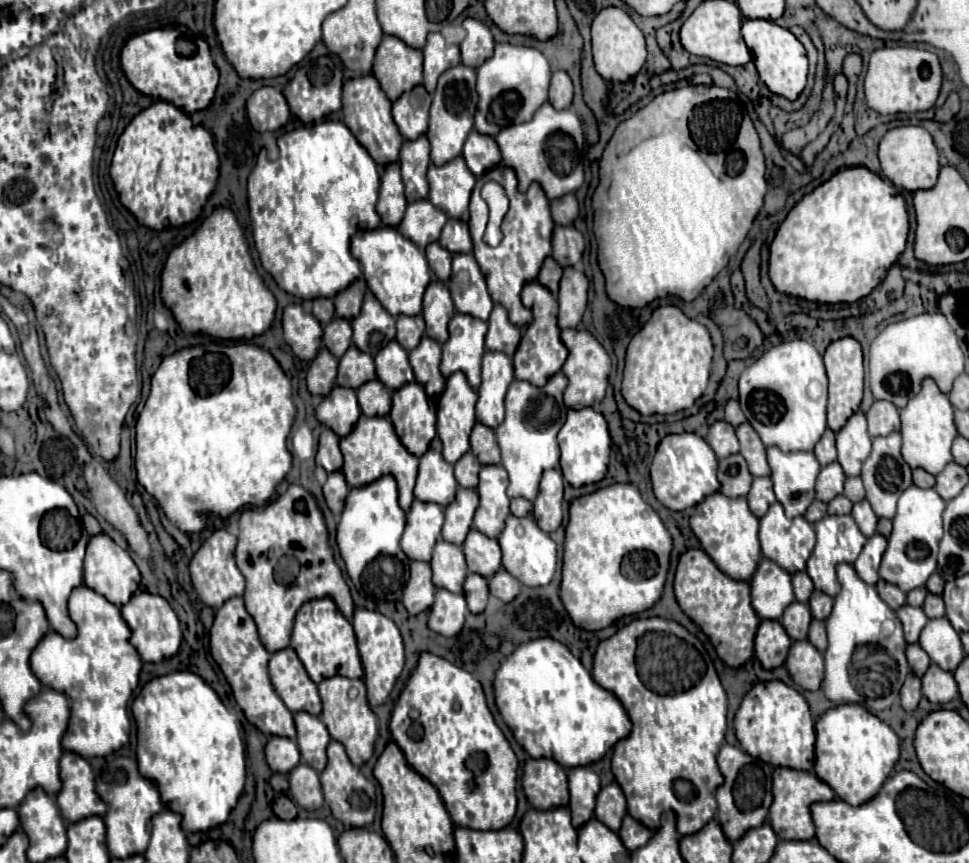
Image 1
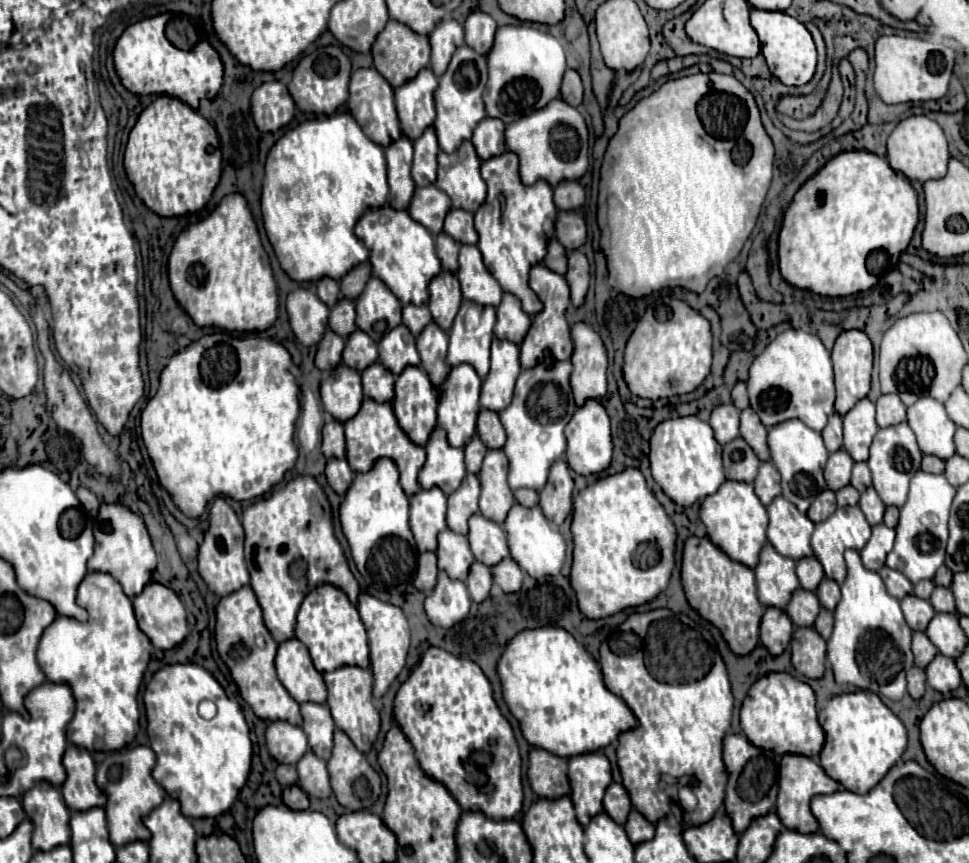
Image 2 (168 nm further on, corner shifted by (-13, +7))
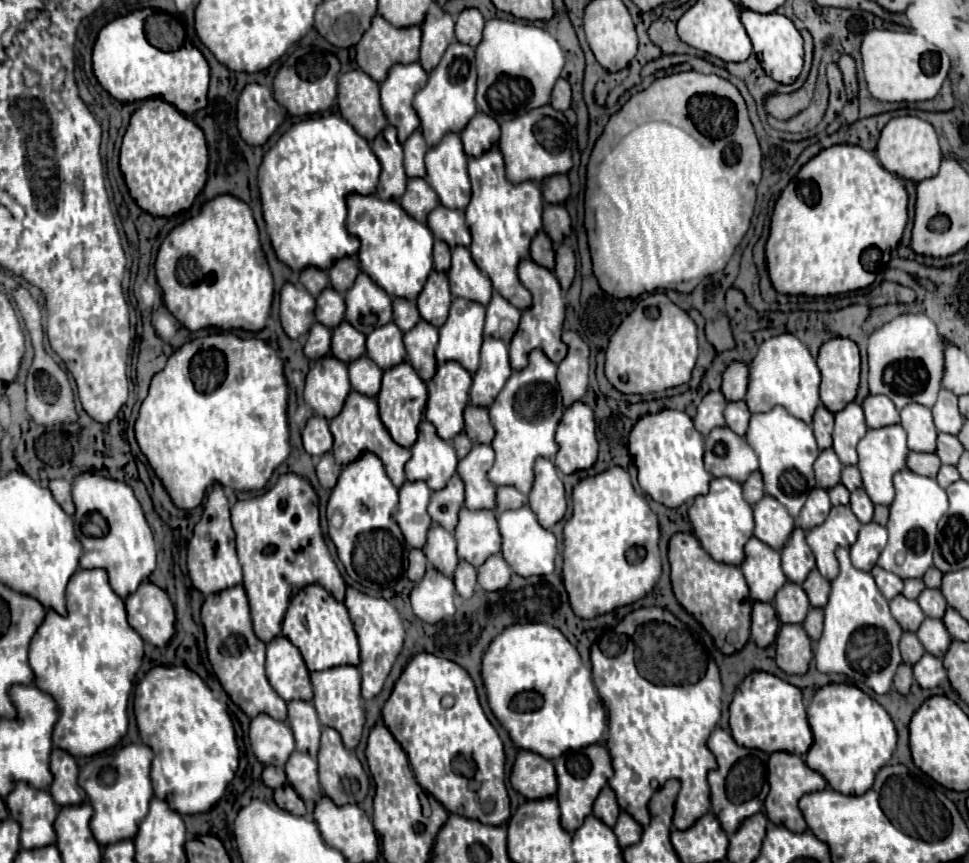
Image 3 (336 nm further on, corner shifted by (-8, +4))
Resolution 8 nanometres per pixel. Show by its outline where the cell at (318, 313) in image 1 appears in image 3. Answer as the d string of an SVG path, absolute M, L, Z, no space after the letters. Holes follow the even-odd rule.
M306 268L300 274L300 282L312 296L318 296L324 288L330 286L330 280L326 280L326 270L318 270L318 268Z

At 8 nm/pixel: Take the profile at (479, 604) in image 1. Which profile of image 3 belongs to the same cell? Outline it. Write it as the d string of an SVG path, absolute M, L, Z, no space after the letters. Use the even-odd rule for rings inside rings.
M460 560L458 568L456 568L456 572L454 572L454 584L456 584L456 592L458 592L464 600L472 598L474 586L476 586L476 582L478 582L476 578L478 578L476 568L474 568L472 564L468 564L466 560Z

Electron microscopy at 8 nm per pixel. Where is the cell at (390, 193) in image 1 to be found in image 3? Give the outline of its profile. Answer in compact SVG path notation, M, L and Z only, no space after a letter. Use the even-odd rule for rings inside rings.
M388 126L380 132L372 142L372 150L382 164L376 196L382 200L400 200L408 178L404 172L404 152L396 138L396 128Z

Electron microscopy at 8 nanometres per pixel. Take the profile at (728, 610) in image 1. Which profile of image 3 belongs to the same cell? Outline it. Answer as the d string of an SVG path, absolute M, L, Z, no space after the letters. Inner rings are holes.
M674 534L668 548L676 600L712 634L716 646L724 654L734 654L742 650L750 638L752 616L752 600L742 570L712 560L692 534Z

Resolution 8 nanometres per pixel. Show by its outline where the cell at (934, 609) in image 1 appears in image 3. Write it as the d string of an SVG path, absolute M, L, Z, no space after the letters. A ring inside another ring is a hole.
M926 588L918 596L918 604L920 604L922 612L930 618L942 618L944 612L946 612L946 606L948 606L942 592L940 590L930 590L930 588Z

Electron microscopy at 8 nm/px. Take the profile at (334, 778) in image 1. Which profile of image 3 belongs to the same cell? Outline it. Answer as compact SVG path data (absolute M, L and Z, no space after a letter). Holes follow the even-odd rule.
M334 728L322 730L322 744L320 744L320 754L318 754L318 776L320 776L324 794L338 806L362 804L370 790L370 780L368 780L360 760L356 758L356 752L348 750L342 744L342 738Z

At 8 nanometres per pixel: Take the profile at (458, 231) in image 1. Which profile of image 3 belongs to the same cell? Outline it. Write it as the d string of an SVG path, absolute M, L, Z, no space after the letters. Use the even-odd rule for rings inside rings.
M438 206L428 216L428 228L434 232L434 238L444 240L450 248L470 244L470 230L464 220L464 210L448 210Z

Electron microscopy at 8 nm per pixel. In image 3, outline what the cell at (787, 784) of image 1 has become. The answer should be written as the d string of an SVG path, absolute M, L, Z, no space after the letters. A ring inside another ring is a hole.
M774 752L774 754L770 754L770 760L768 760L768 784L770 784L770 792L764 802L768 820L772 820L774 824L784 826L792 832L804 832L808 826L806 826L806 820L798 808L798 800L808 792L824 790L826 780L818 772L808 768L806 762L802 760L802 756L790 754L790 752Z

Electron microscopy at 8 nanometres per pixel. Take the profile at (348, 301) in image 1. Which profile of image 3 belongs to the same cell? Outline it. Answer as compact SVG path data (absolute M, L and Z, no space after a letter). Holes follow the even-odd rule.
M348 256L348 258L342 258L338 260L332 268L330 268L330 286L344 294L348 288L352 288L356 276L360 272L360 264L358 264L358 258L356 256Z

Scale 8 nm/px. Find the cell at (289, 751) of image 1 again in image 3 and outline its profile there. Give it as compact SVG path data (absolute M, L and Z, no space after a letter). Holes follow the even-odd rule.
M258 714L250 722L250 744L264 766L284 766L294 752L294 734L288 724Z

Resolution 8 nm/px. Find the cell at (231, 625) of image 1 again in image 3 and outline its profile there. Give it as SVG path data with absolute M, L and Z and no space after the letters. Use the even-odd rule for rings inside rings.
M238 584L230 590L208 596L206 602L202 604L202 624L206 632L208 660L220 684L232 698L232 702L240 706L250 718L258 714L268 714L274 720L284 722L288 718L288 708L286 708L286 702L274 692L274 688L266 678L266 670L264 670L266 644L258 640L258 636L252 630L244 586Z

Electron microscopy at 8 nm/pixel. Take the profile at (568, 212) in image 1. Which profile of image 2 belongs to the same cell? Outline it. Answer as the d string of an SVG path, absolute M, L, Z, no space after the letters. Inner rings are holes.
M561 181L555 189L555 205L557 209L569 211L569 209L577 209L583 205L585 201L585 191L577 181Z

